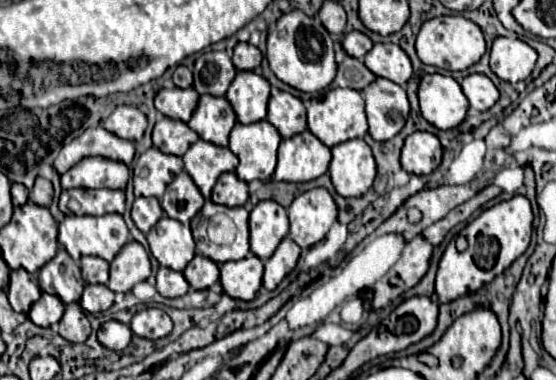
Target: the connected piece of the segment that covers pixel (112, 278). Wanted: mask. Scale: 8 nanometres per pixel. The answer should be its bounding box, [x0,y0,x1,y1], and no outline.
[108,241,152,293]

